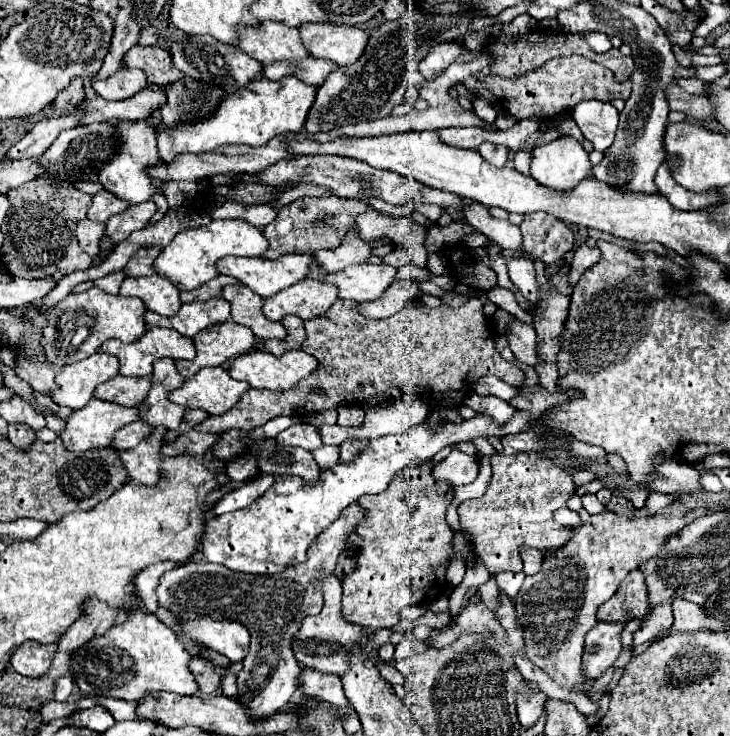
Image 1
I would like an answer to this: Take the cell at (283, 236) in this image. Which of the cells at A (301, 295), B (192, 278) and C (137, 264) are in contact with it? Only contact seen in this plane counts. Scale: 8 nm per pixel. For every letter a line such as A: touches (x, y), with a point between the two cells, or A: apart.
A: apart
B: touches (266, 239)
C: apart

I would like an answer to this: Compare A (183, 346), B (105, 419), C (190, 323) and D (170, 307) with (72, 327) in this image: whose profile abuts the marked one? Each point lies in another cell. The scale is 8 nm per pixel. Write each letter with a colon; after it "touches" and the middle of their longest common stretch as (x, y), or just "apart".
A: touches (123, 341)
B: apart
C: touches (144, 318)
D: touches (136, 297)

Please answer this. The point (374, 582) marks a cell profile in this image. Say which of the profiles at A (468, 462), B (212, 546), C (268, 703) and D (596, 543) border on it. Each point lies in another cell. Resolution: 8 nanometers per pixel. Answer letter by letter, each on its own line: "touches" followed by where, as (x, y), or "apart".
A: touches (440, 480)
B: touches (390, 480)
C: touches (364, 518)
D: apart

